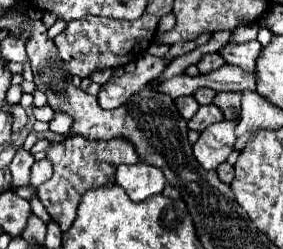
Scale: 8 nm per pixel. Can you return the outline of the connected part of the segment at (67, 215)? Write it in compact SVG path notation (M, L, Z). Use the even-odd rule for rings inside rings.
M80 135L68 137L60 143L52 143L48 149L48 159L54 163L54 175L50 181L46 181L44 185L38 187L38 197L42 201L42 205L46 207L46 211L50 213L52 221L56 221L60 225L60 231L66 233L74 219L76 219L76 209L80 203L80 197L88 191L88 189L98 189L104 185L114 185L114 173L116 167L126 163L138 163L142 161L134 149L134 145L128 139L110 139L106 141L96 141L96 139L86 139Z

